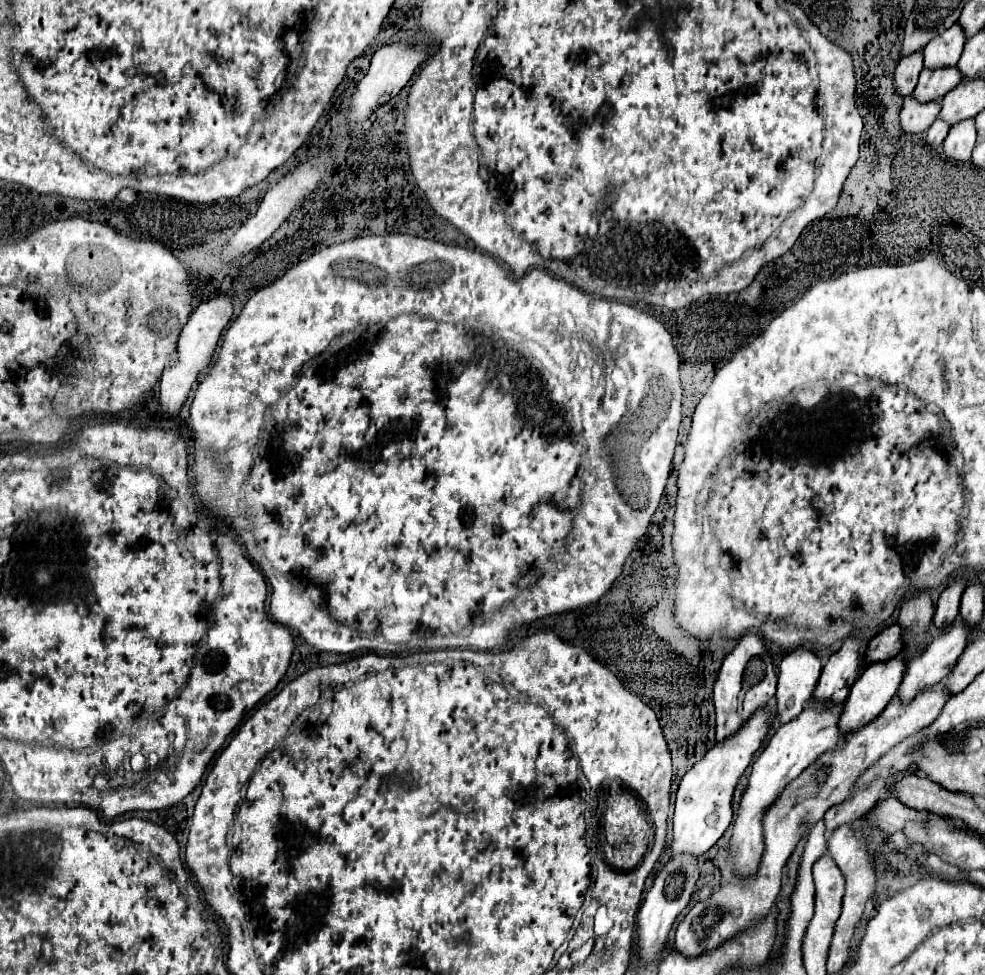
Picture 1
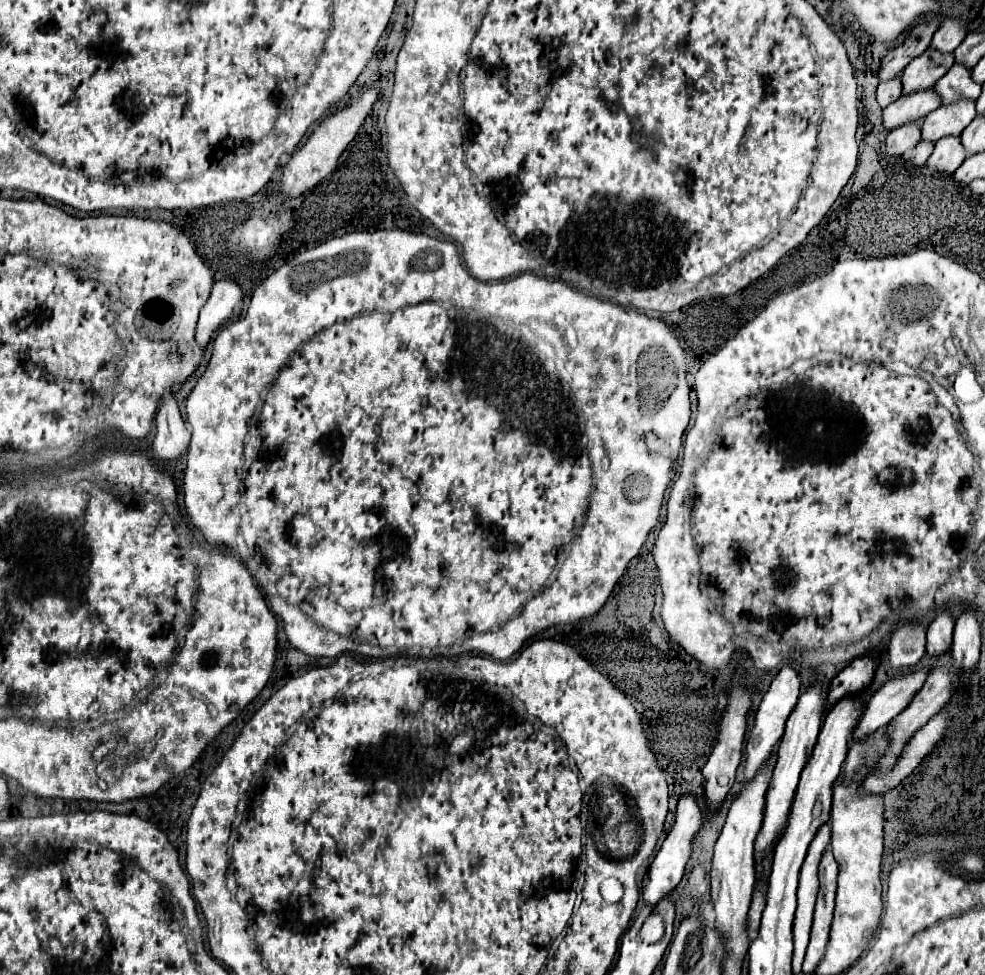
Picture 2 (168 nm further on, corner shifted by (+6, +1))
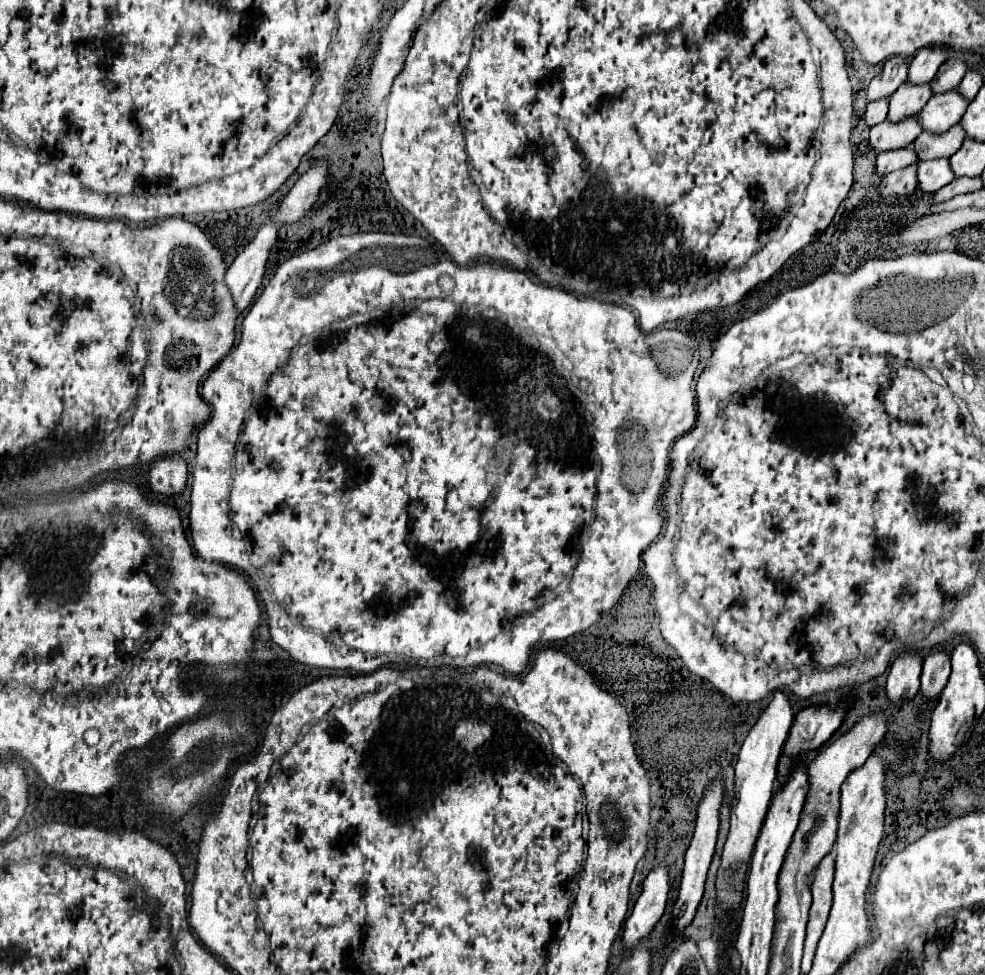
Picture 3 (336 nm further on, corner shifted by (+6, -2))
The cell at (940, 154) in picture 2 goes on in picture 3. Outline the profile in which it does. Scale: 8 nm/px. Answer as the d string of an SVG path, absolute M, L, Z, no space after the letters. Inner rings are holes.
M938 159L938 161L920 161L918 163L918 189L926 195L936 193L940 187L948 185L954 181L954 173L950 173L950 163L948 159Z

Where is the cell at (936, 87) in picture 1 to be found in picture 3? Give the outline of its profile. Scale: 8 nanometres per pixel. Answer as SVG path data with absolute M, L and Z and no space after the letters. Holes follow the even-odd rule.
M908 117L906 121L900 121L900 125L890 125L888 121L884 121L870 129L870 147L876 153L904 149L912 145L920 133L922 127L918 125L916 117Z

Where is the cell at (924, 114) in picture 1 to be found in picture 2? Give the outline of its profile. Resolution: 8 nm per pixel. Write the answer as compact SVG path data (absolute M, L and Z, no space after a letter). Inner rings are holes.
M912 120L890 130L886 138L886 152L890 156L902 156L910 148L914 148L920 140L920 128L922 128L922 120Z

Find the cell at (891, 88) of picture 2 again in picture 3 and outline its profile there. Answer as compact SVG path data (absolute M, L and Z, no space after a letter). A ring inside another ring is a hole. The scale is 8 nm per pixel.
M888 99L868 103L868 107L866 107L866 115L864 115L866 125L872 127L872 125L878 125L878 123L886 121L886 113L888 113Z

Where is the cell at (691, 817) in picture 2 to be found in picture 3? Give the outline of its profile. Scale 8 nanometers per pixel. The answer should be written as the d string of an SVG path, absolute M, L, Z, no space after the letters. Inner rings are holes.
M664 865L656 867L650 871L650 875L644 881L642 895L638 897L630 917L624 923L624 933L622 933L622 945L626 951L638 945L644 937L650 935L654 925L660 921L664 909L666 909L666 899L670 891L670 881L668 881L668 869Z

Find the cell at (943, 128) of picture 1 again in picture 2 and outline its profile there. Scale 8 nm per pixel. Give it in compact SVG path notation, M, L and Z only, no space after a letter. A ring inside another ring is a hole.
M920 140L920 142L916 144L916 148L914 148L914 150L910 150L904 158L906 158L910 164L914 164L914 166L924 166L924 164L926 164L926 160L930 158L932 150L934 150L934 144L932 144L932 142Z

